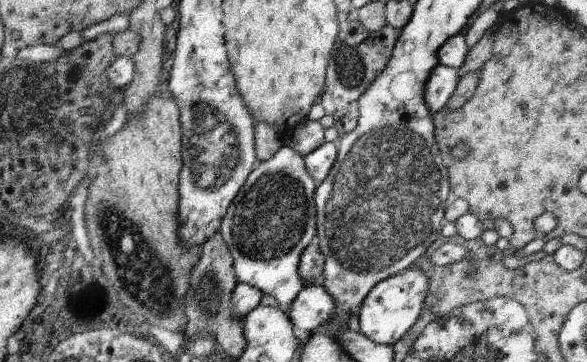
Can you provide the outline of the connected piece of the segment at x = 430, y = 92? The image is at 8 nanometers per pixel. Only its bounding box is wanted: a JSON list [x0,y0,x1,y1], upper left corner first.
[425,65,460,112]

